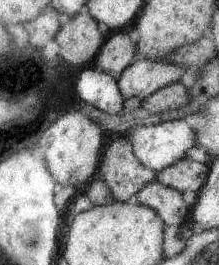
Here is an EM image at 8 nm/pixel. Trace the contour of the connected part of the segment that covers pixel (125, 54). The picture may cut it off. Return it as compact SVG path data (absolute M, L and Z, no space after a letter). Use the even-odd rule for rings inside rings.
M130 30L110 32L105 38L94 64L116 78L134 61L137 44Z

